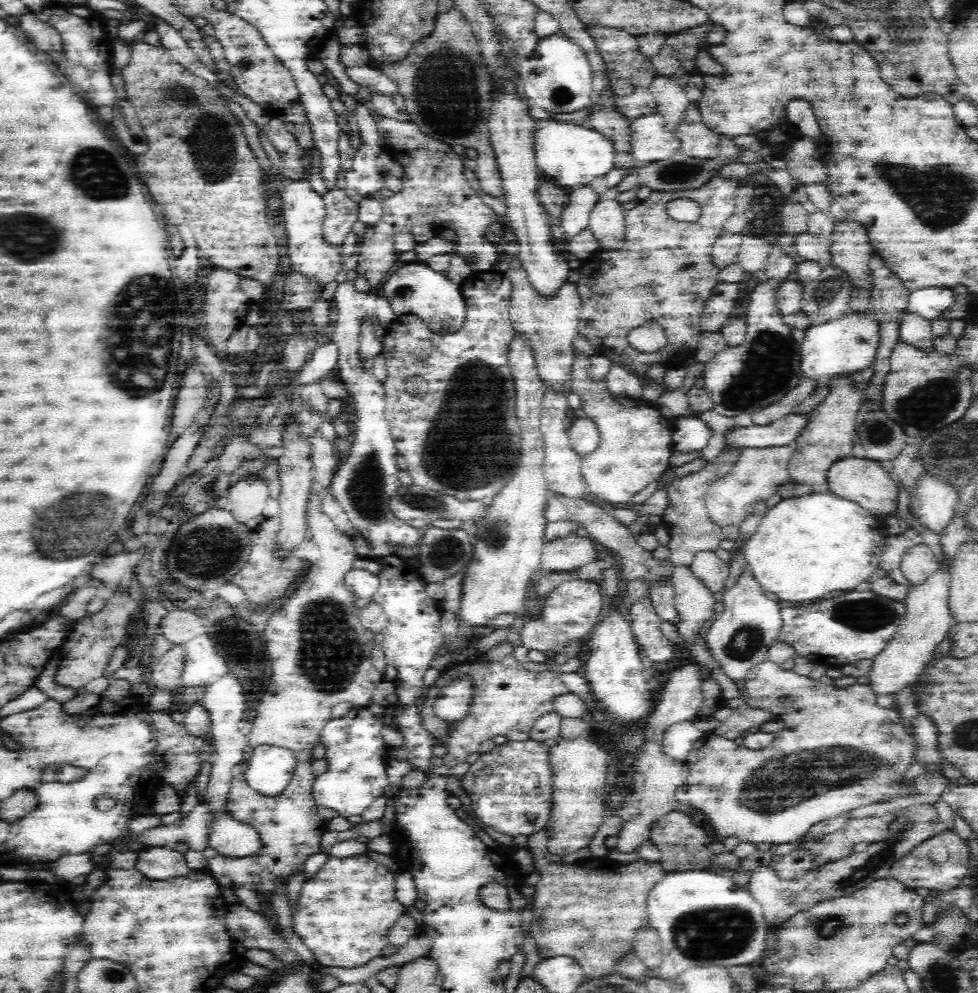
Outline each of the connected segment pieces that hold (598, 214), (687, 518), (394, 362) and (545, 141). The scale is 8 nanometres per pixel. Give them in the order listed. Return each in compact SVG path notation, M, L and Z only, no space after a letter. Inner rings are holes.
M602 198L590 212L588 226L604 250L622 250L626 244L626 210L616 200Z
M724 448L714 460L710 460L706 464L706 468L702 468L702 472L680 478L668 488L670 508L668 508L668 512L664 512L664 524L666 524L668 534L670 534L670 542L666 548L670 550L670 562L672 564L690 566L698 552L718 552L718 550L722 550L720 542L726 542L726 540L738 542L740 528L718 528L714 522L710 522L708 508L706 508L706 492L718 478L732 472L734 464L740 458L740 452L742 450L738 450L738 448L732 448L732 450Z
M472 272L472 276L466 280L464 284L464 296L468 302L468 314L466 314L466 322L462 326L462 330L458 330L456 334L434 334L428 324L416 316L416 314L402 314L396 316L392 320L392 326L386 328L386 336L382 342L382 354L386 356L386 380L384 380L384 390L386 390L386 422L390 426L392 432L392 440L396 442L396 452L400 454L402 466L406 468L406 472L412 476L414 486L426 488L426 490L434 490L434 492L442 492L442 494L454 494L460 500L468 500L468 498L478 498L478 500L490 500L494 498L502 488L506 488L506 484L510 484L510 478L514 476L514 472L518 470L518 462L520 462L520 448L522 448L522 430L516 418L516 388L514 388L514 380L512 374L508 370L506 364L506 354L508 354L508 344L512 338L512 332L516 330L512 320L510 320L510 282L506 276L498 274L498 272ZM414 376L424 376L430 382L430 394L426 394L422 400L414 400L410 394L406 394L406 386L408 380Z
M538 120L536 134L534 134L534 150L536 150L536 164L542 172L542 178L548 178L552 184L562 186L564 190L582 188L590 180L598 176L606 176L614 170L614 144L612 140L604 138L600 132L578 126L578 124L564 124L556 120Z

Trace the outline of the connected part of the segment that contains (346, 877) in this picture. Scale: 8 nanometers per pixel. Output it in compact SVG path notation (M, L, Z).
M372 854L336 858L328 856L326 864L314 878L306 878L302 886L298 906L292 908L292 926L302 942L314 952L320 966L334 968L358 968L380 958L382 950L390 946L390 928L406 916L406 908L396 900L396 872L390 870L390 860Z

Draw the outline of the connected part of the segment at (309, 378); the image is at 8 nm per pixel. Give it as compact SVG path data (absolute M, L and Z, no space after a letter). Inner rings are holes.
M312 342L312 352L310 352L310 360L306 362L304 370L292 380L294 382L294 388L300 384L300 386L306 386L306 384L318 384L320 378L330 378L336 374L336 366L338 366L338 356L340 356L340 350L336 346L336 342L328 342L324 346L318 346Z

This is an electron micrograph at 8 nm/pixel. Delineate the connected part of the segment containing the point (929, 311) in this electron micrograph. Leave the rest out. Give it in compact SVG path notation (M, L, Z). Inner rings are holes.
M922 288L910 294L910 302L906 304L906 314L914 312L922 318L934 320L940 318L944 310L948 310L954 304L954 288Z

